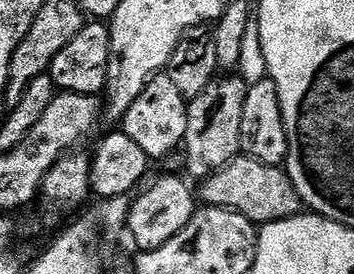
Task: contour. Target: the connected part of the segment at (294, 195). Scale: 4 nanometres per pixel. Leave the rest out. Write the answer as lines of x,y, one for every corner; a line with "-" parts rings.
247,156
234,158
232,164
209,176
201,186
200,198
205,205
232,208
260,226
297,217
304,208
303,197
285,169
267,166

